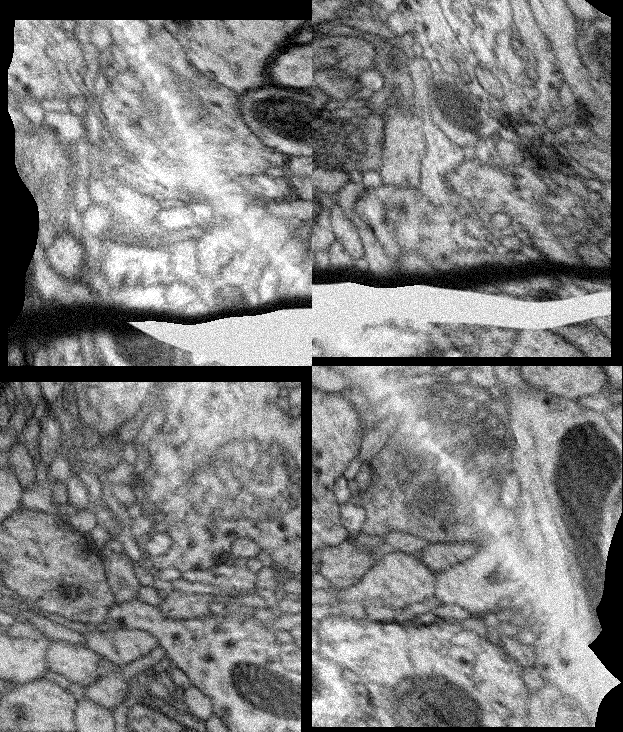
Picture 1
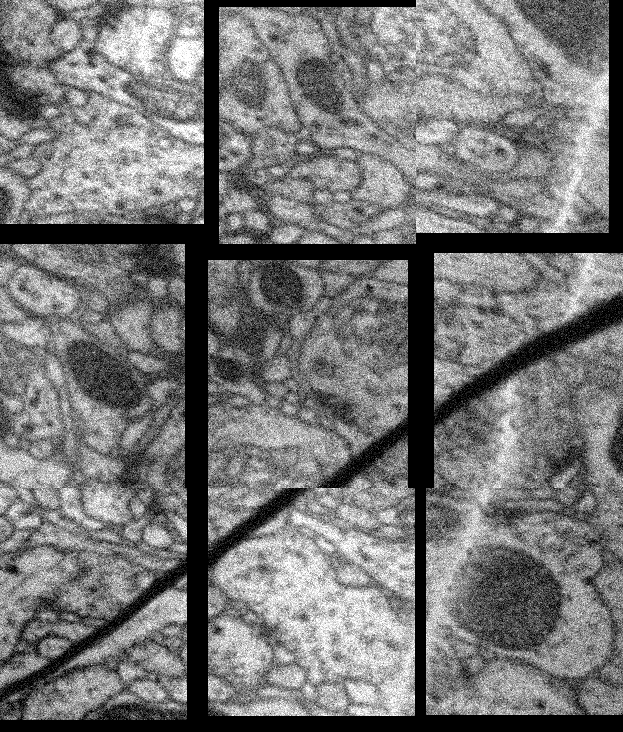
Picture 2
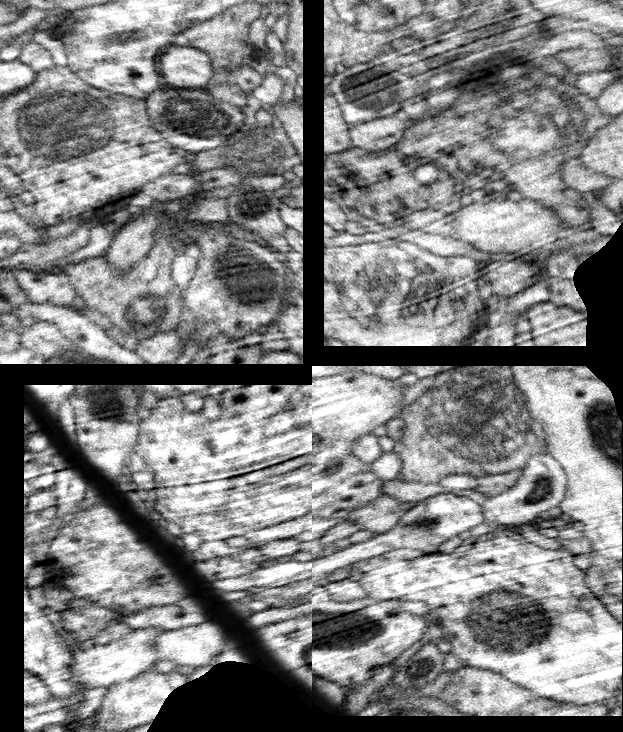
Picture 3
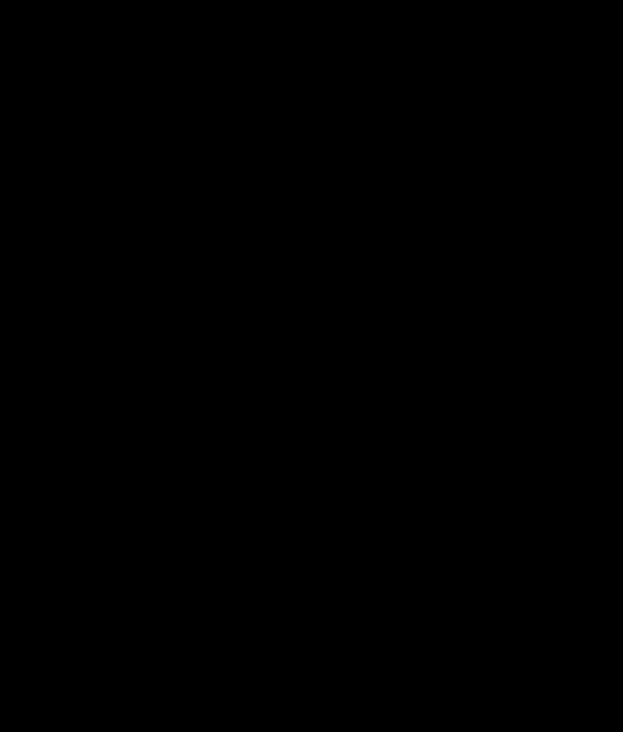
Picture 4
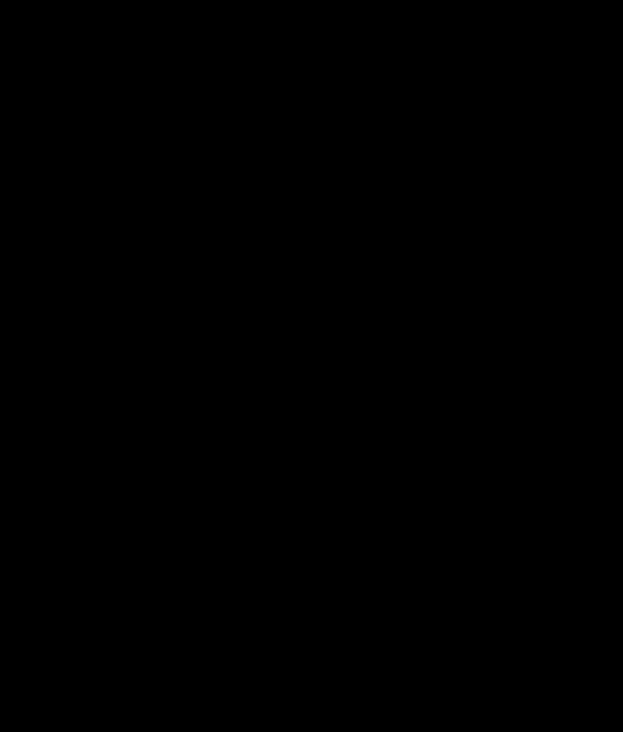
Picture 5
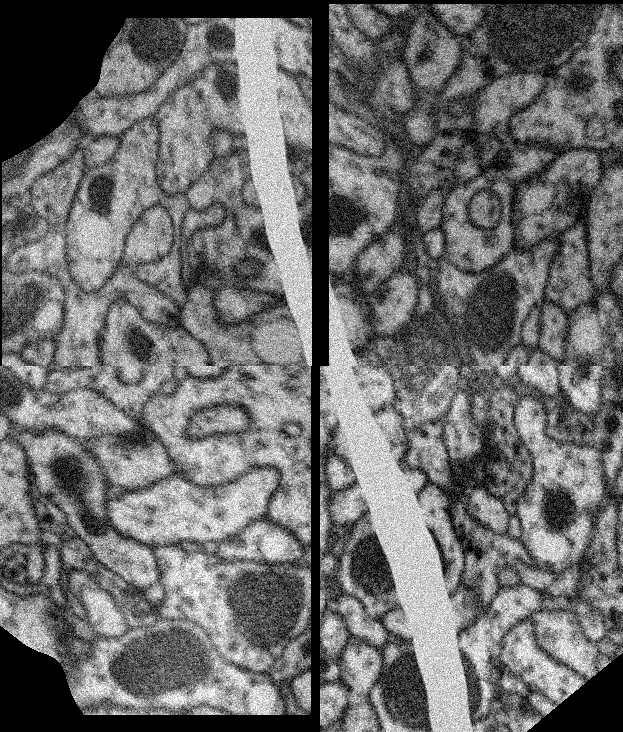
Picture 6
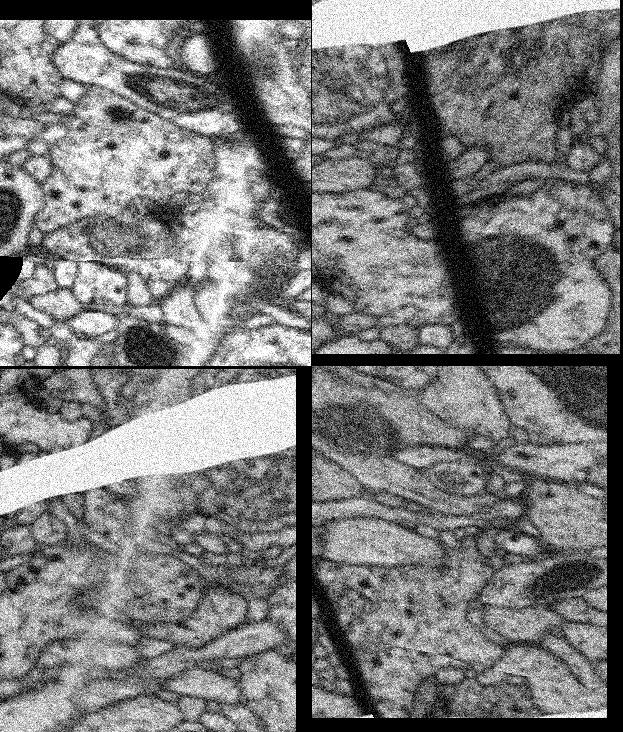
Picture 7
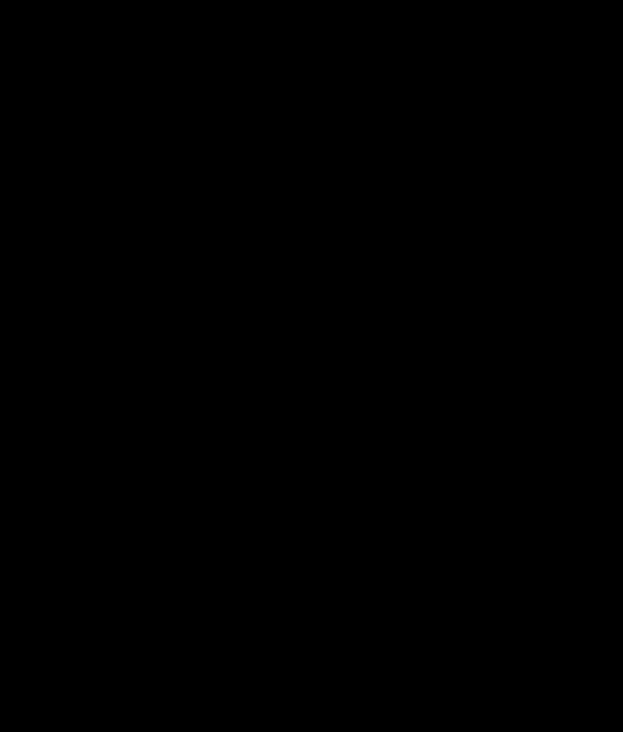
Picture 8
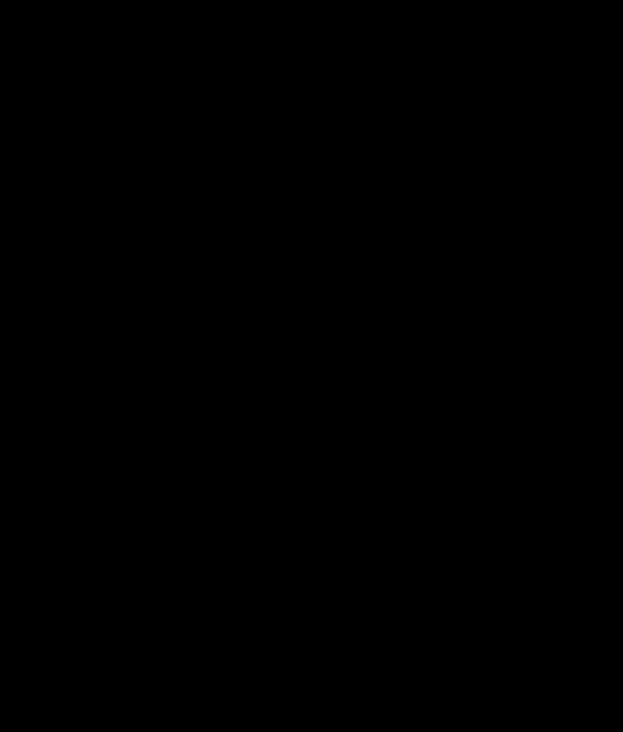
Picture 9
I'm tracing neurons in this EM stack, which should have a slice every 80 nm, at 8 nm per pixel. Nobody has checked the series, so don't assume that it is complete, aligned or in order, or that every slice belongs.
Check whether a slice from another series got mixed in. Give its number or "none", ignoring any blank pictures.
6

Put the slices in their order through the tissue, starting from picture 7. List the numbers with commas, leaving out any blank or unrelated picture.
7, 2, 1, 3

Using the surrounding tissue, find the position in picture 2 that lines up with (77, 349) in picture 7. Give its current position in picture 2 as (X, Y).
(20, 360)

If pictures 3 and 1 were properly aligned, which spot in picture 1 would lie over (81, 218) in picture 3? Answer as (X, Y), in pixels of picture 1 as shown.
(182, 195)

